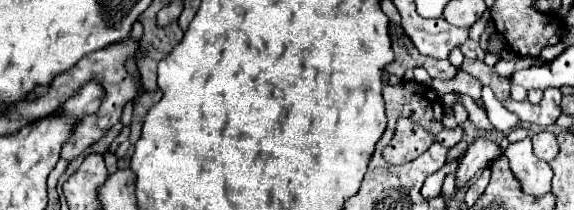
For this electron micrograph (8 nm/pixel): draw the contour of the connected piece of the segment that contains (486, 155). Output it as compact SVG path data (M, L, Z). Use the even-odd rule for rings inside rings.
M479 138L477 142L473 142L455 172L455 188L463 188L475 176L475 172L479 168L487 168L487 164L491 164L491 160L495 160L499 156L501 156L499 144L495 144L487 138Z

